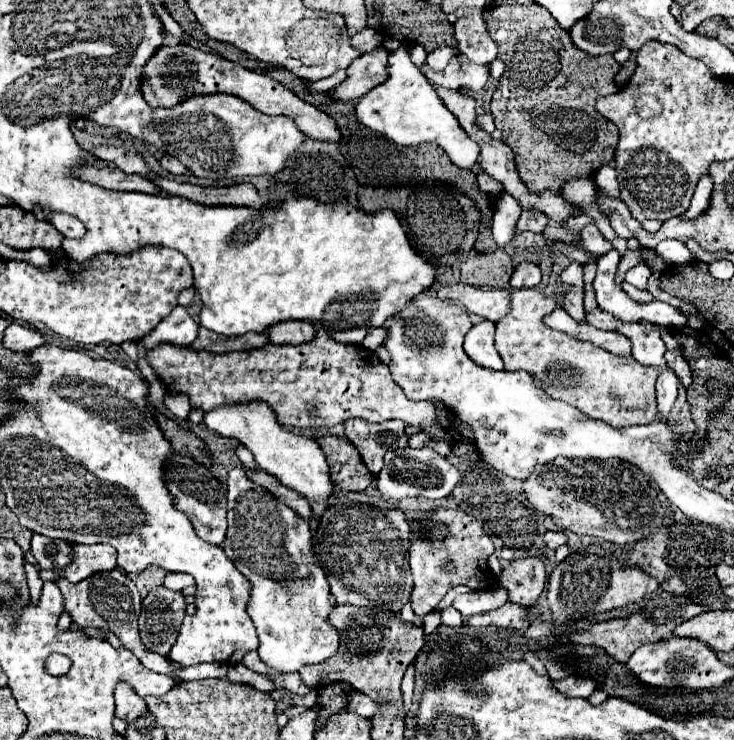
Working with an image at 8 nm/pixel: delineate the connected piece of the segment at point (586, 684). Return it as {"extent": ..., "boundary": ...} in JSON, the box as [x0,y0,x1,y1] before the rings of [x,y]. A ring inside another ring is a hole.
{"extent":[554,675,596,697],"boundary":[[[570,675],[566,679],[554,681],[554,687],[556,691],[562,691],[562,695],[568,695],[568,697],[590,697],[596,689],[596,683],[592,679],[578,679]]]}

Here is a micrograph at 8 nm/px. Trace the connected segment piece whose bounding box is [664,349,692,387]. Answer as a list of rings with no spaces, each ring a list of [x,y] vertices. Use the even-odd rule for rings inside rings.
[[[670,349],[670,351],[666,351],[664,357],[666,357],[668,365],[674,369],[674,373],[680,377],[680,383],[684,387],[690,387],[692,385],[692,369],[690,369],[688,361],[684,359],[682,351],[680,349]]]

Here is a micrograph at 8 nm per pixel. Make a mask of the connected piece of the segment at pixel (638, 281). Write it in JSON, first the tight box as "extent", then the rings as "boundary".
{"extent":[626,263,652,289],"boundary":[[[640,263],[640,265],[632,267],[632,269],[626,273],[626,281],[632,283],[634,287],[638,287],[638,289],[646,289],[650,275],[652,275],[652,271],[650,271],[644,263]]]}

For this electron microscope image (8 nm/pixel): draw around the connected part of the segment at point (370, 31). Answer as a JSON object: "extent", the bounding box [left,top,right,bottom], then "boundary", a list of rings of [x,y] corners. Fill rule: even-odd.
{"extent":[350,27,383,52],"boundary":[[[366,27],[358,34],[350,38],[350,43],[353,47],[361,52],[370,52],[382,44],[383,35],[371,27]]]}

